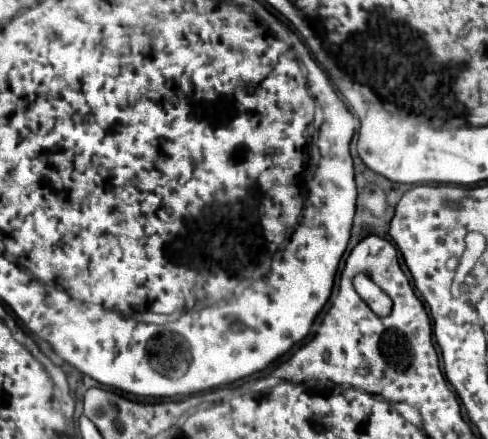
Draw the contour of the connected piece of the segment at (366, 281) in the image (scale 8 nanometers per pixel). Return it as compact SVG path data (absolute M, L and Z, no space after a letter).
M357 274L353 278L353 286L357 290L357 294L363 298L363 302L377 314L377 316L387 316L393 308L391 298L367 276L367 274Z

